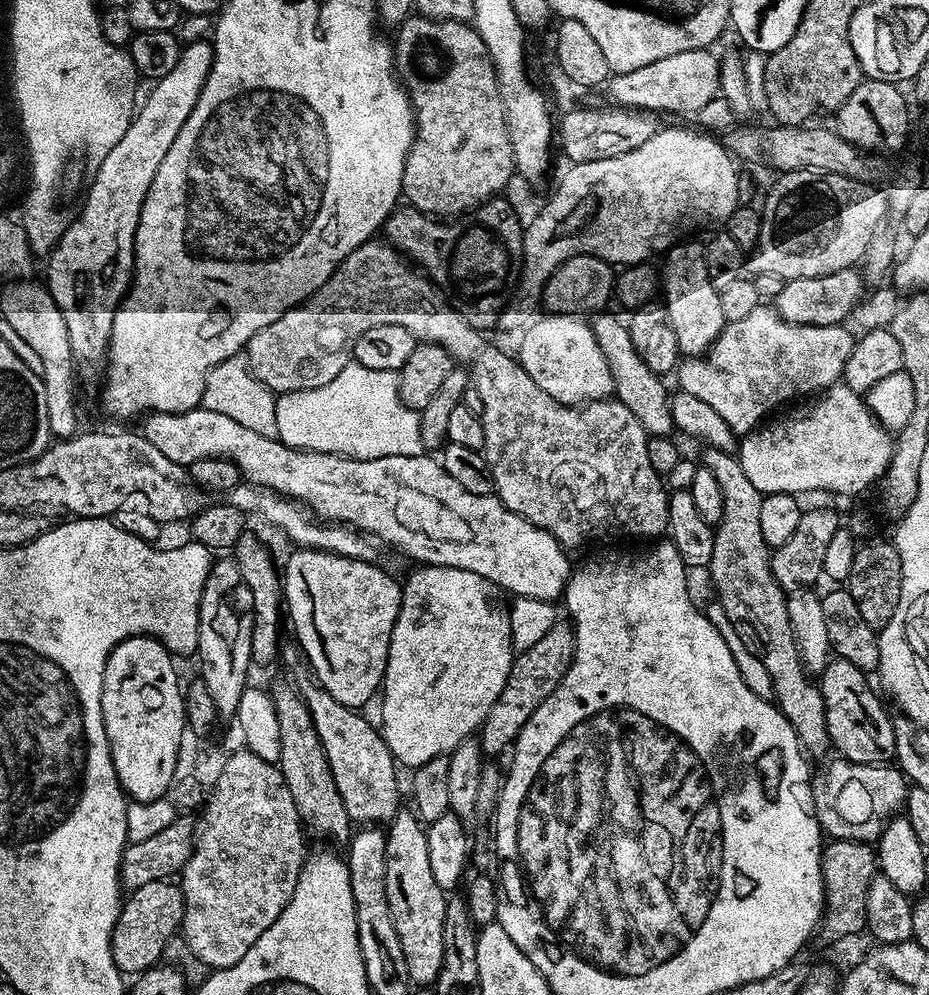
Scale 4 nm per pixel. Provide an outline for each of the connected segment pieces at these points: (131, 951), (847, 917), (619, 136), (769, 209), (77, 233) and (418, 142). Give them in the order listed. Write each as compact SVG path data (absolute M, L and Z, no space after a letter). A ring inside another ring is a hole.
M172 880L150 882L127 893L120 917L112 931L112 957L121 973L139 974L155 968L167 953L168 945L177 939L184 922L184 892Z
M829 839L820 853L820 873L824 879L824 910L818 925L818 940L836 944L866 928L866 890L877 875L876 849L862 840Z
M621 106L606 108L572 108L558 120L558 148L572 164L582 162L602 162L602 158L618 158L618 154L630 154L630 150L638 150L642 142L650 142L652 135L658 130L657 120L653 115L640 110L627 110Z
M810 170L781 172L760 212L762 230L756 247L751 249L746 268L753 277L758 274L778 274L778 278L818 278L822 274L838 274L838 270L856 268L863 261L870 238L882 227L888 200L876 184L863 184L842 174L821 174Z
M207 39L189 44L187 41L181 47L178 66L166 78L155 81L156 89L145 100L143 97L130 130L122 134L122 142L106 154L102 166L91 177L88 197L76 221L65 227L59 245L47 257L46 287L58 310L62 310L66 331L70 333L72 359L77 365L105 363L114 314L132 284L136 231L150 182L154 182L162 158L174 146L178 130L186 126L186 118L190 118L190 110L194 110L211 69L212 46Z
M413 14L408 21L400 25L394 39L394 67L397 77L408 94L408 101L412 104L412 111L416 117L416 135L412 142L412 149L404 159L404 173L402 174L402 196L411 207L425 212L433 218L456 218L461 214L467 214L479 204L499 197L500 192L514 177L514 165L512 163L512 143L508 133L508 123L504 117L504 103L500 97L500 87L496 81L496 71L492 68L492 59L488 56L486 46L482 38L476 33L471 23L459 20L434 20L430 16Z

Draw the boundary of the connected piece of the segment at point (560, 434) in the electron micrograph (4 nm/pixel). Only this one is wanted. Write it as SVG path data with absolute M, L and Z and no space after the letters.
M373 238L367 240L362 246L358 246L332 271L332 277L313 296L309 296L304 303L296 304L290 310L286 310L286 314L274 318L274 322L270 322L270 326L262 326L262 330L258 330L253 334L246 345L249 370L258 382L264 384L275 394L314 390L318 386L326 386L326 382L331 382L353 359L352 351L358 342L358 338L362 338L362 334L366 334L366 330L374 330L374 326L406 326L406 330L410 330L410 334L414 334L417 342L440 344L442 350L446 350L452 355L453 361L457 365L470 366L470 386L474 390L478 390L478 398L482 398L482 410L478 413L484 427L484 447L482 451L486 462L490 462L490 474L494 474L494 486L496 487L494 495L515 514L520 514L527 522L548 531L563 549L580 548L583 544L590 543L591 540L604 540L607 536L656 536L652 538L660 538L669 531L669 493L662 483L662 477L654 470L654 466L650 466L650 457L648 457L646 451L648 432L642 430L642 422L638 422L638 418L634 418L634 414L630 414L630 410L626 410L626 406L622 401L609 398L606 400L590 400L583 406L573 406L550 398L550 394L546 394L546 390L542 390L542 386L538 386L538 382L534 382L534 378L530 378L530 374L526 374L526 370L520 365L519 359L513 353L511 356L510 353L503 352L498 345L491 344L484 337L487 335L481 329L474 327L469 320L462 318L462 314L458 314L458 310L452 308L443 292L424 275L419 267L409 263L401 253L397 252L391 244L383 239Z

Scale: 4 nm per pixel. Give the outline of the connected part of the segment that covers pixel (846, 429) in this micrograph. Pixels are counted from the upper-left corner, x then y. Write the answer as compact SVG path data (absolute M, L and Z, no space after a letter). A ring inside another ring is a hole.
M837 382L801 404L804 404L801 408L796 408L785 416L777 415L772 418L777 420L769 419L761 423L739 441L738 459L742 470L746 470L746 478L750 478L750 483L758 486L758 490L765 494L841 492L844 496L852 496L855 492L866 491L871 484L872 488L887 469L894 440L888 429L876 421L876 417L868 409L865 397L850 390L850 386Z

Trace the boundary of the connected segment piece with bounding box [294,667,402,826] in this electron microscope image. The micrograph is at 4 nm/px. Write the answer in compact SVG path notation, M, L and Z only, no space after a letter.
M307 667L300 668L296 672L295 687L298 689L301 698L306 702L310 710L310 716L314 718L314 726L318 730L318 736L326 750L326 758L330 762L330 768L334 774L334 784L338 786L338 794L342 794L342 806L346 806L346 814L349 821L356 826L384 826L387 825L396 813L401 811L400 804L400 780L396 777L398 765L391 750L386 746L381 729L376 728L355 708L342 706L332 697L319 680Z

